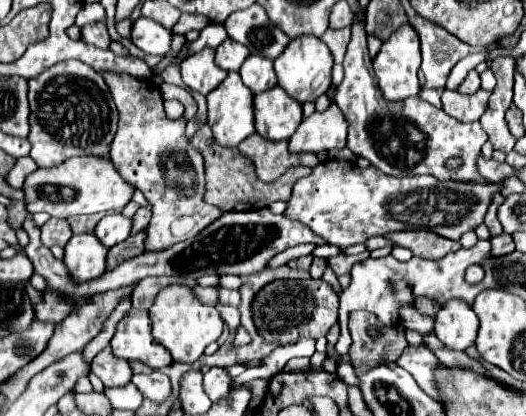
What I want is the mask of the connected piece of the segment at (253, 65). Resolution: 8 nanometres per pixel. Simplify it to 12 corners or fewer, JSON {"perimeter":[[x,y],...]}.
{"perimeter":[[249,55],[239,75],[253,93],[277,85],[273,61]]}

